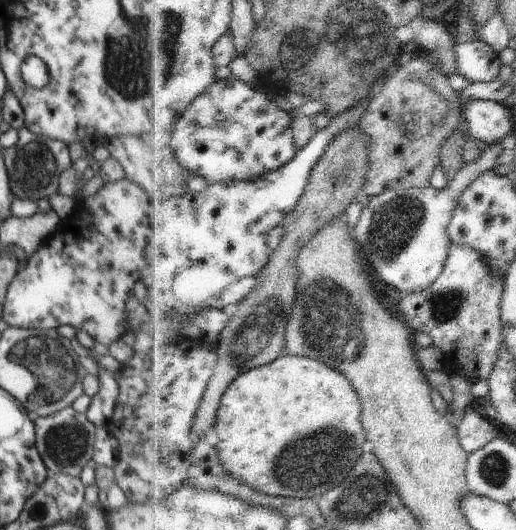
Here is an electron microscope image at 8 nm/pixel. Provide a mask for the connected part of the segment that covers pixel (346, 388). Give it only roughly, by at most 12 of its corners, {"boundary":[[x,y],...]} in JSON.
{"boundary":[[285,353],[225,392],[222,464],[268,495],[323,498],[354,472],[362,398]]}

